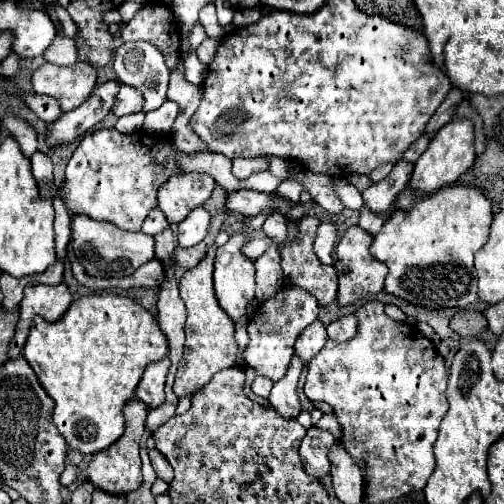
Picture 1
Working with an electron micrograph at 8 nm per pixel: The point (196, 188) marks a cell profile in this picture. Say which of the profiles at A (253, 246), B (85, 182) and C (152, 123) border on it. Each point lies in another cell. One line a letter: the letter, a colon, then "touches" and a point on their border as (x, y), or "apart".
A: apart
B: touches (163, 184)
C: apart

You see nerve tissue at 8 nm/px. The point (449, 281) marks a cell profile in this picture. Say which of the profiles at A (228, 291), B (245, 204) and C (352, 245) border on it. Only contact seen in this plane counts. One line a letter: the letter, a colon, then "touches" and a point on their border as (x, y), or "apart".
A: apart
B: apart
C: touches (379, 261)

